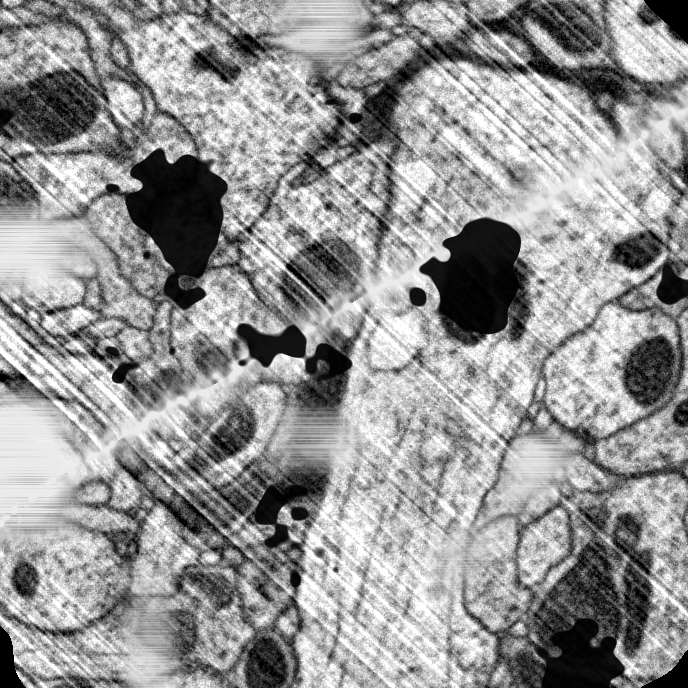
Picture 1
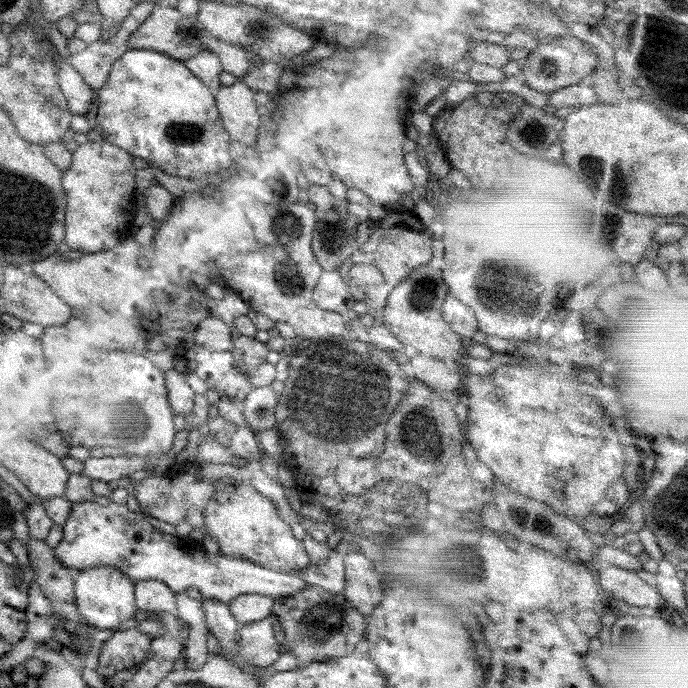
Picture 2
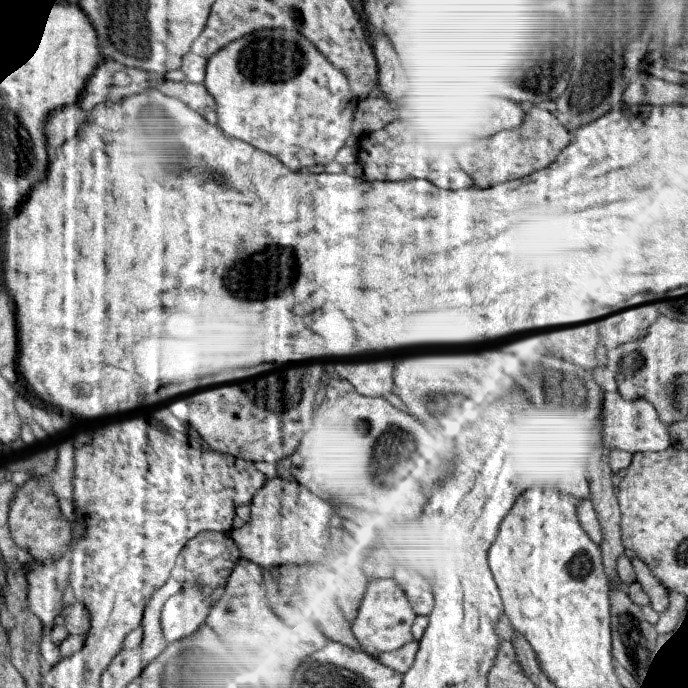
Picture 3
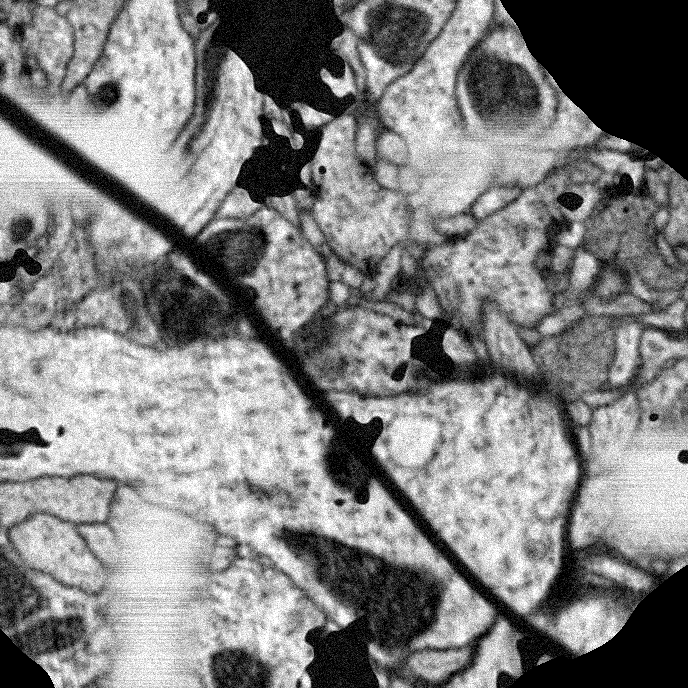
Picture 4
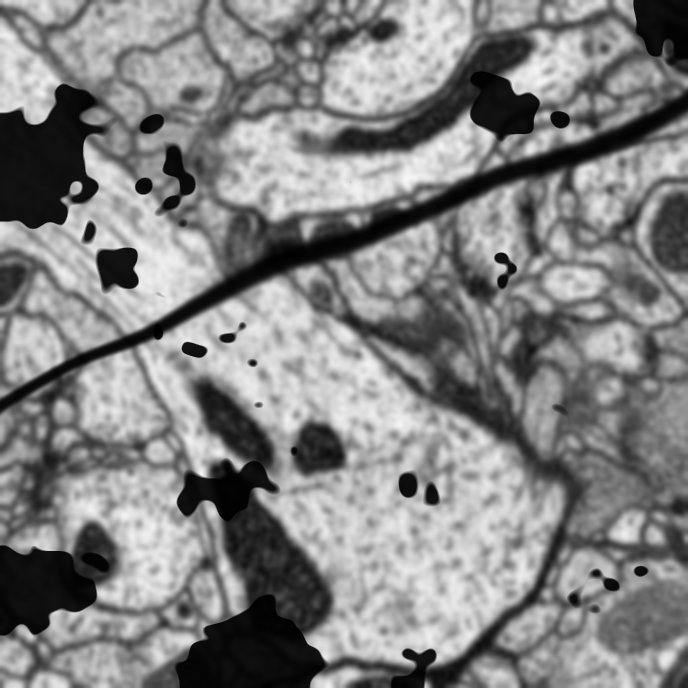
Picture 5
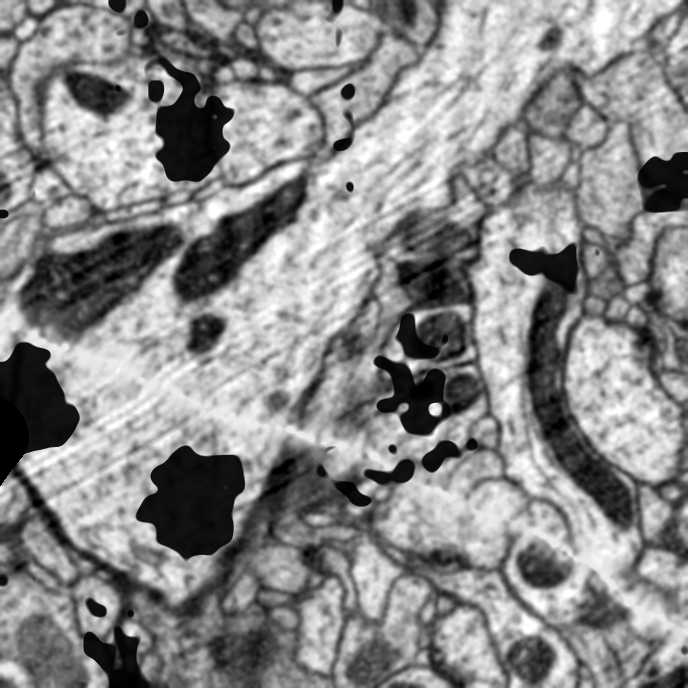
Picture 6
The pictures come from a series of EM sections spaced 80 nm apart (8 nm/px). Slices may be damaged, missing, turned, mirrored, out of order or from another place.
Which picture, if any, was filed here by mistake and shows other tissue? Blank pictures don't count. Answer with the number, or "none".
2

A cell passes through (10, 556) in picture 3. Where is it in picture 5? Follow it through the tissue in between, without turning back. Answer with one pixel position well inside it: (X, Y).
(627, 530)

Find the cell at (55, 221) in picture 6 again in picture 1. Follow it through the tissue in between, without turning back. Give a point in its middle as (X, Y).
(644, 296)

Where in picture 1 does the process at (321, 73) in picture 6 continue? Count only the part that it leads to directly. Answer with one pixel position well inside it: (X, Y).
(538, 503)

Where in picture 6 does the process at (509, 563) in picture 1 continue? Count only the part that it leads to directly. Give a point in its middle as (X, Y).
(345, 105)

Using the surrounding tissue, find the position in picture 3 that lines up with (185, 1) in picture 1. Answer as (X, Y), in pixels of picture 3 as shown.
(58, 597)

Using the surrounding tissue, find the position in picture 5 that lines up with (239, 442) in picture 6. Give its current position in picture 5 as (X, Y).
(424, 428)

